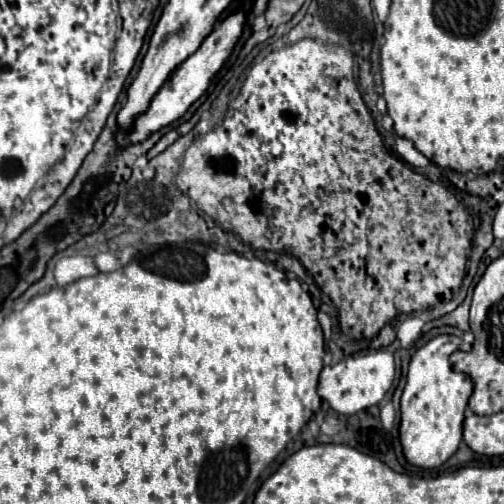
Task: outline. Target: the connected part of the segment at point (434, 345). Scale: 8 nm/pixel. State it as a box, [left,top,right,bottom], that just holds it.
[399,334,471,468]

